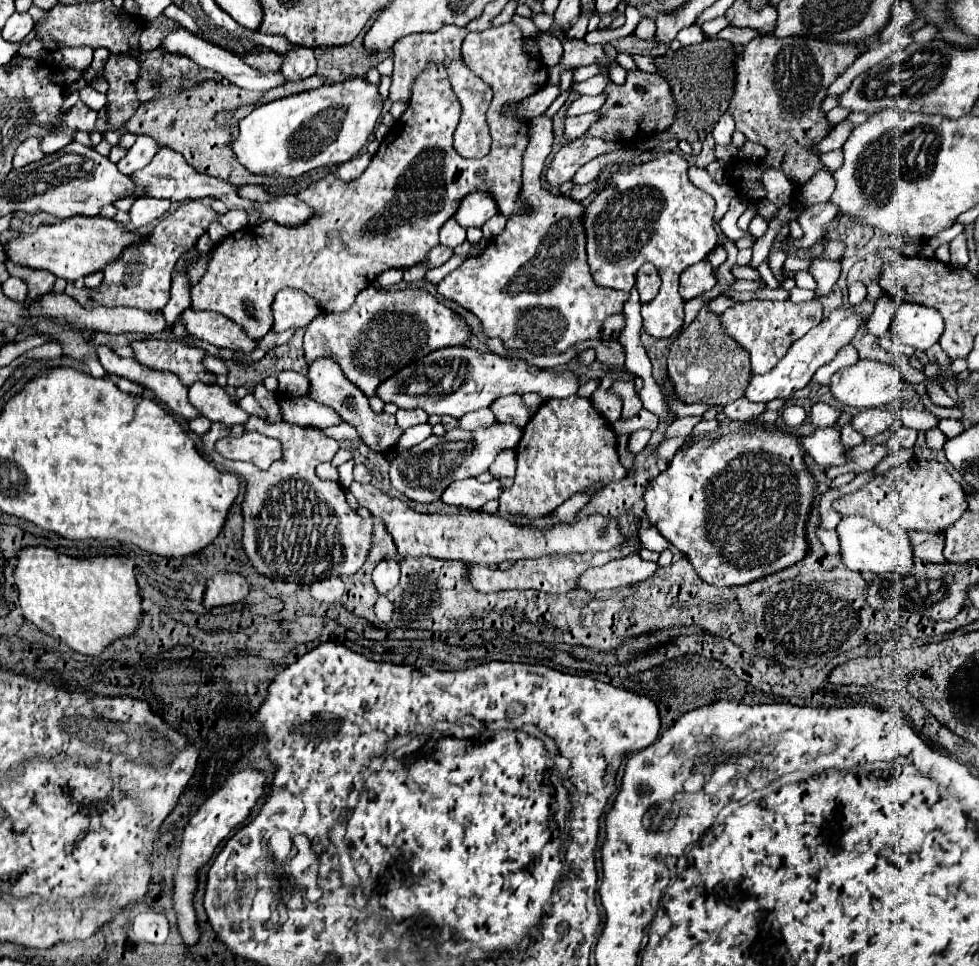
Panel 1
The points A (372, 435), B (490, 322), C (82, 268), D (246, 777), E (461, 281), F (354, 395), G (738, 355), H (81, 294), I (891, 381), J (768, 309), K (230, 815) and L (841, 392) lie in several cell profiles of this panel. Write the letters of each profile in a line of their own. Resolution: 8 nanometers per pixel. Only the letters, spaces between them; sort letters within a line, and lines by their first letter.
A F
B E
C
D K
G
H
I L
J

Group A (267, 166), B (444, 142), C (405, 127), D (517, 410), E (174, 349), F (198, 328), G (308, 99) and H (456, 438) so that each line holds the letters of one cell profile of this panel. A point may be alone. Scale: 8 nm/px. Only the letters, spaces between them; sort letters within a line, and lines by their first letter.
A G
B C
D
E
F
H

